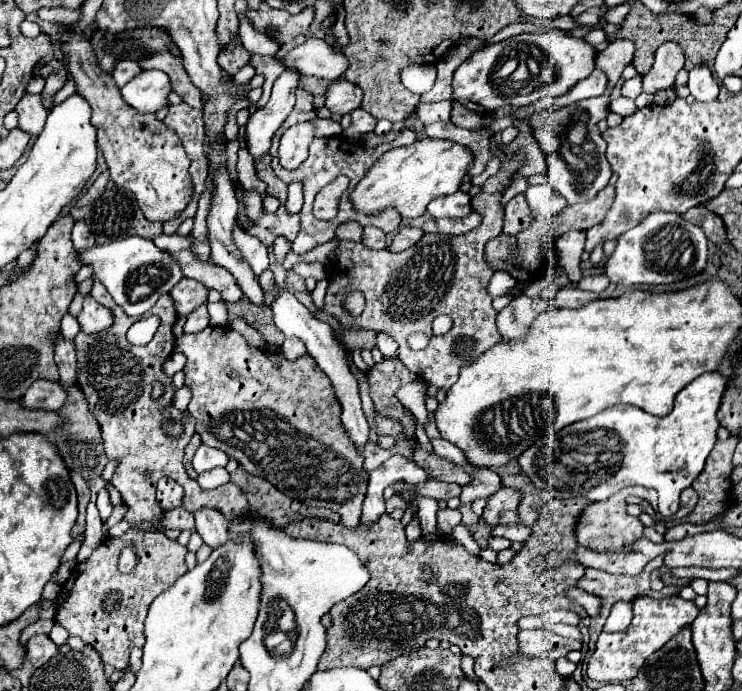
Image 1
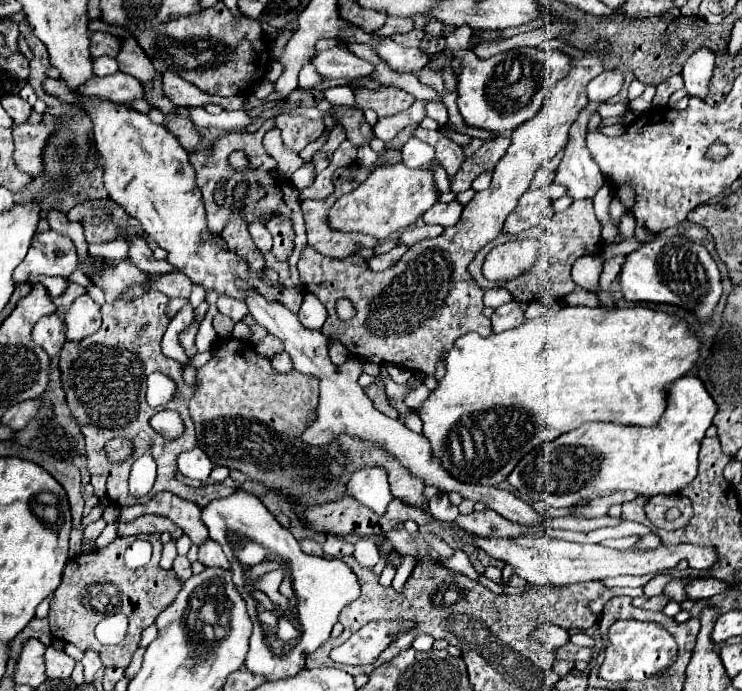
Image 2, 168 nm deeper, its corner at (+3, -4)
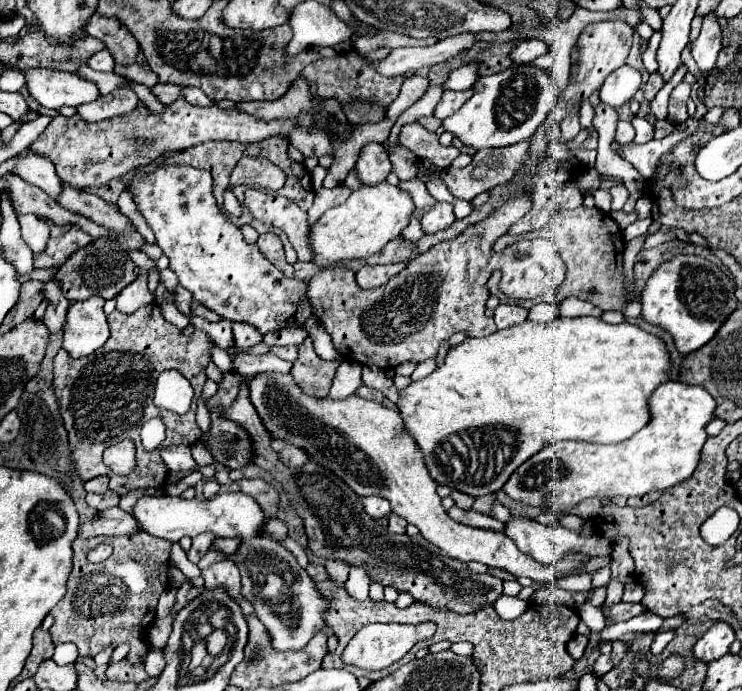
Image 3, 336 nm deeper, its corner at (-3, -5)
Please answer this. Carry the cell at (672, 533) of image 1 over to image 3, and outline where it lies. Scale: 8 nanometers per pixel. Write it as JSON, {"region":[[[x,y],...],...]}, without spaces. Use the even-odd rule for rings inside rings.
{"region":[[[600,556],[600,557],[593,557],[589,559],[589,561],[585,564],[585,572],[588,574],[593,573],[599,568],[602,568],[606,565],[611,564],[612,562],[612,556]]]}

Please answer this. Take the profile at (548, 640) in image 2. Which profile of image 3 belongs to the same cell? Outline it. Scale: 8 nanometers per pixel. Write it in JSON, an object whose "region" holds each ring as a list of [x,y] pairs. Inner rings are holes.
{"region":[[[573,635],[569,639],[569,643],[567,643],[567,653],[573,659],[581,659],[581,655],[583,655],[583,651],[587,647],[587,641],[589,641],[589,637],[585,637],[585,635]]]}

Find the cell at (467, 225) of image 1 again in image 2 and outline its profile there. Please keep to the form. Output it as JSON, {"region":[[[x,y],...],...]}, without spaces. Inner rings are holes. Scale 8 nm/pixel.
{"region":[[[419,224],[419,226],[411,226],[411,228],[403,230],[403,232],[401,232],[401,236],[399,236],[399,240],[401,240],[403,244],[411,246],[411,244],[421,242],[421,240],[425,240],[425,238],[435,238],[435,236],[439,236],[441,232],[443,232],[443,228],[441,228],[441,226]]]}

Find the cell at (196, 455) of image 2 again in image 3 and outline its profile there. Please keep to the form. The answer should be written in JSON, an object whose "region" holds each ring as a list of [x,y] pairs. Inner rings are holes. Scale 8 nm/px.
{"region":[[[167,447],[161,451],[163,463],[167,463],[169,471],[199,471],[197,461],[191,457],[189,447]]]}

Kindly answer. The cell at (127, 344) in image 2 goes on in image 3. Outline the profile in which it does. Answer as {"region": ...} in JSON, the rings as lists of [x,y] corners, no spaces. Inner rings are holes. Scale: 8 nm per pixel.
{"region":[[[153,301],[143,307],[139,307],[135,313],[121,313],[113,311],[107,315],[111,325],[111,337],[107,343],[97,349],[95,353],[87,357],[73,359],[65,349],[61,349],[55,357],[55,391],[59,393],[59,411],[65,421],[69,439],[71,439],[71,451],[73,451],[73,463],[77,467],[77,475],[83,481],[89,481],[99,475],[109,475],[109,489],[117,495],[125,497],[133,489],[157,489],[167,483],[169,469],[165,467],[159,451],[147,453],[141,447],[139,431],[141,425],[153,417],[161,417],[167,427],[167,439],[163,441],[163,447],[171,445],[195,445],[201,439],[201,429],[195,423],[195,411],[197,401],[201,397],[201,389],[205,383],[205,367],[211,361],[209,349],[211,338],[199,329],[195,329],[193,337],[185,337],[173,323],[169,323],[161,307]],[[165,369],[177,369],[181,371],[193,385],[195,397],[191,403],[191,409],[185,415],[177,415],[171,411],[161,411],[153,405],[153,387]],[[125,437],[131,437],[135,441],[135,447],[139,451],[139,465],[137,469],[127,475],[119,477],[113,475],[101,461],[101,455],[107,447],[123,441]]]}

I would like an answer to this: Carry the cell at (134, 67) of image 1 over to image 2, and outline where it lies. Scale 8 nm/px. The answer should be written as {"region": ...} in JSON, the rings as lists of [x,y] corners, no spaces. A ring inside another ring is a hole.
{"region":[[[101,56],[101,58],[93,60],[93,74],[95,76],[109,76],[109,74],[115,74],[115,72],[119,72],[119,66],[117,66],[115,58]]]}

